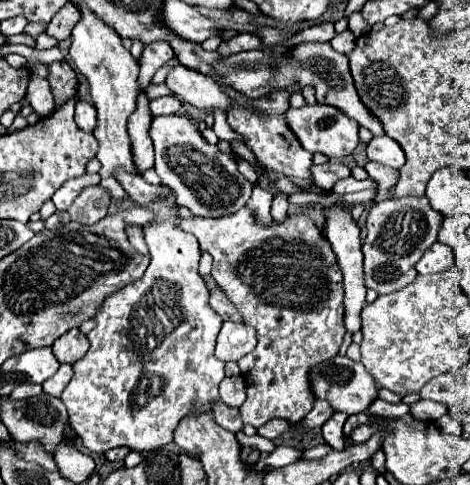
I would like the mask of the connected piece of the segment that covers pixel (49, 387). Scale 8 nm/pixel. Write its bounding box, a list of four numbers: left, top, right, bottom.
[43,363,73,397]

